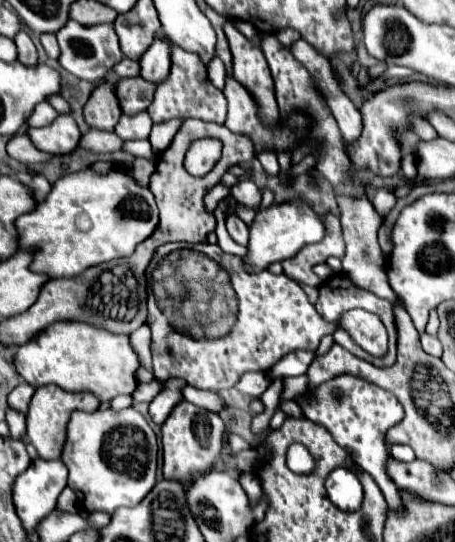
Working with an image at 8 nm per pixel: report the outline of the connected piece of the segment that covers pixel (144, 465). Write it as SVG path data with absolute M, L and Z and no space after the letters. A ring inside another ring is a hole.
M134 408L126 410L96 410L96 412L74 412L68 424L68 438L62 450L62 462L68 466L68 486L76 492L78 502L88 512L112 514L120 506L136 506L152 490L156 482L156 436L148 420Z

